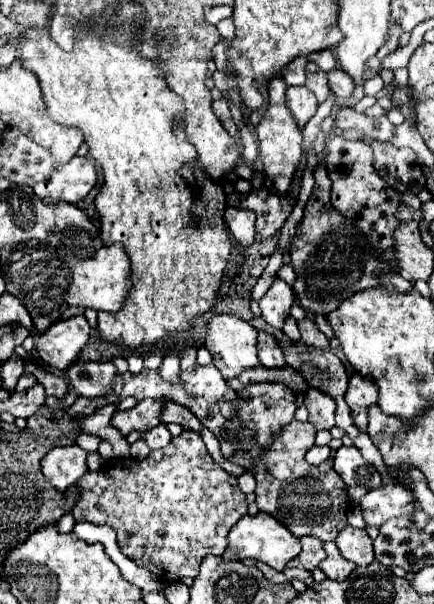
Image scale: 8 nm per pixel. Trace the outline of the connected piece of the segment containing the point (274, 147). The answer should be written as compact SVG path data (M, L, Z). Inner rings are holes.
M274 78L268 84L268 110L264 112L260 124L256 126L258 150L260 150L260 160L264 164L264 174L272 180L278 192L286 192L290 188L294 172L302 158L302 130L298 128L292 112L286 106L284 92L286 92L286 82L282 78Z

